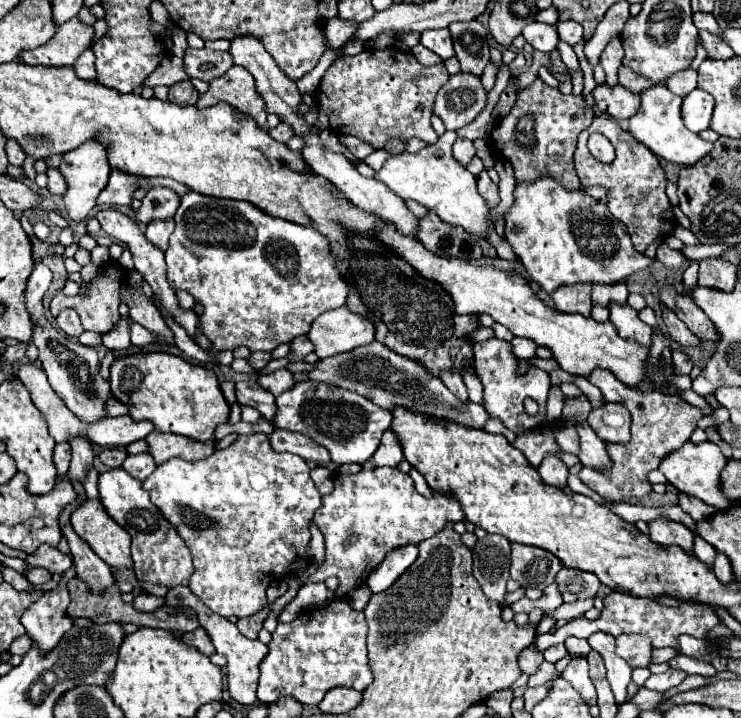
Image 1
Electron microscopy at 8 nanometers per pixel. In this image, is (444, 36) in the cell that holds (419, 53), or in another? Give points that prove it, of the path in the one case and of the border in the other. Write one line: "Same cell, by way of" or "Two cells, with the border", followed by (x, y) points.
Two cells, with the border (421, 43), (430, 51), (436, 53), (443, 62)

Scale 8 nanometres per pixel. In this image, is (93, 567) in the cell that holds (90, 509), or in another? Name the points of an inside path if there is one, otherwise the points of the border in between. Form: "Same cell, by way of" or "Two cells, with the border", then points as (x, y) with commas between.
Two cells, with the border (83, 501), (71, 514), (72, 527), (76, 535), (86, 541), (98, 554), (98, 557), (103, 559), (111, 568)

